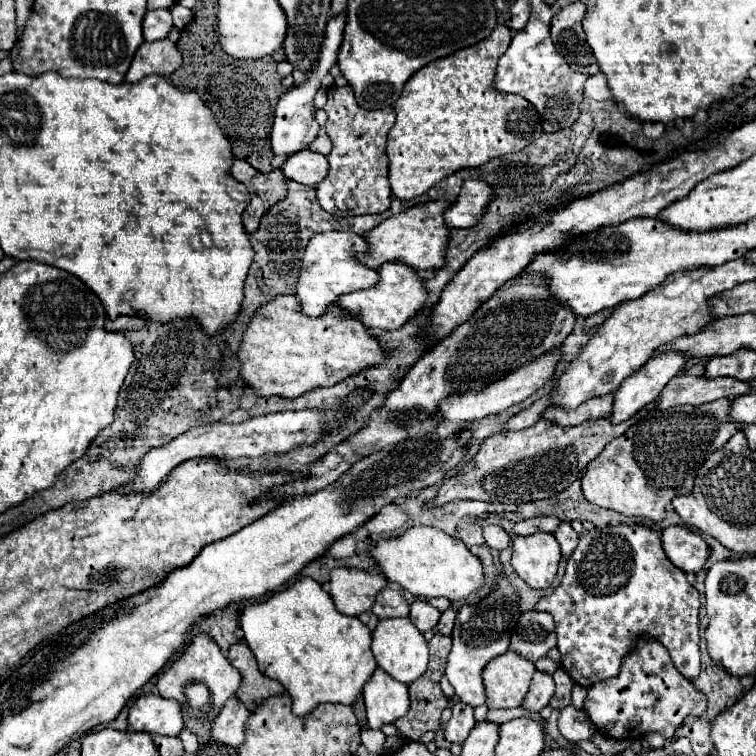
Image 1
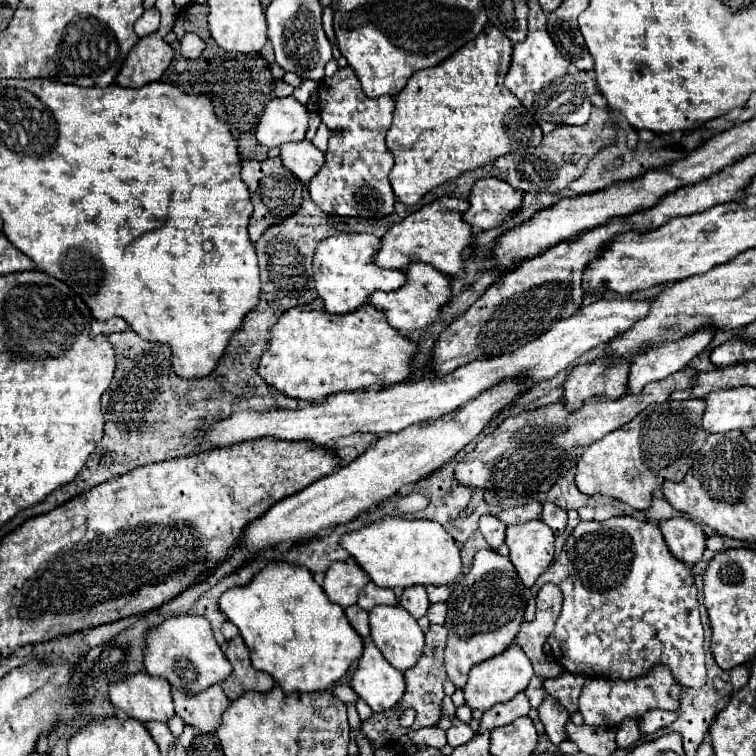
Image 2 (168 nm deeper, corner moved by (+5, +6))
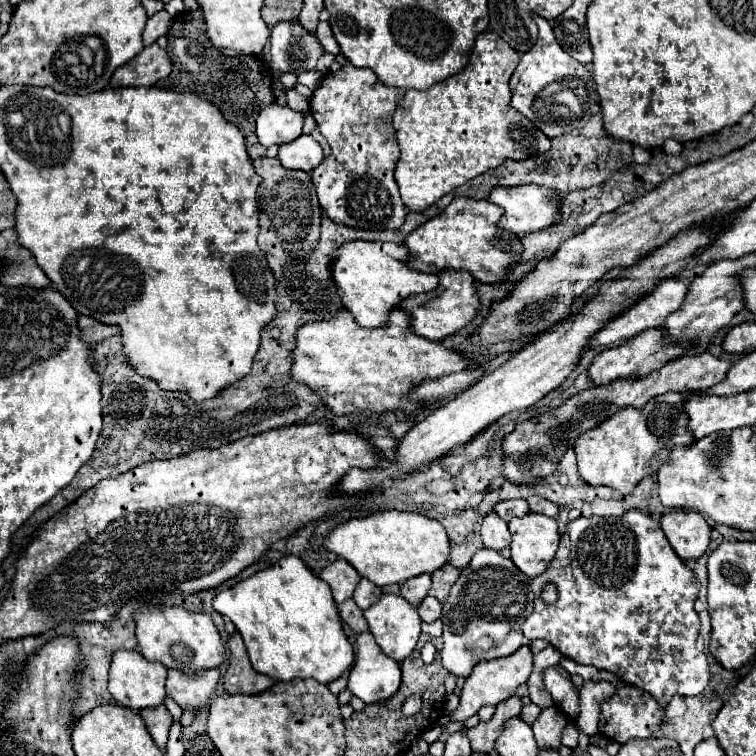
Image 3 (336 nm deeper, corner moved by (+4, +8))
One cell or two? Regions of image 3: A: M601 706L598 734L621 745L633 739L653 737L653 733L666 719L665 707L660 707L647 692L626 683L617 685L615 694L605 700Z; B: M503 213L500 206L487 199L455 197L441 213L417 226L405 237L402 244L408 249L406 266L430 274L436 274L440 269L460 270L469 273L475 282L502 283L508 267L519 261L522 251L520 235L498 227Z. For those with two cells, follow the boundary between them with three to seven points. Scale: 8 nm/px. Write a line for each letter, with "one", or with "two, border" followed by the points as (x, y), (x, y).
A: one
B: one

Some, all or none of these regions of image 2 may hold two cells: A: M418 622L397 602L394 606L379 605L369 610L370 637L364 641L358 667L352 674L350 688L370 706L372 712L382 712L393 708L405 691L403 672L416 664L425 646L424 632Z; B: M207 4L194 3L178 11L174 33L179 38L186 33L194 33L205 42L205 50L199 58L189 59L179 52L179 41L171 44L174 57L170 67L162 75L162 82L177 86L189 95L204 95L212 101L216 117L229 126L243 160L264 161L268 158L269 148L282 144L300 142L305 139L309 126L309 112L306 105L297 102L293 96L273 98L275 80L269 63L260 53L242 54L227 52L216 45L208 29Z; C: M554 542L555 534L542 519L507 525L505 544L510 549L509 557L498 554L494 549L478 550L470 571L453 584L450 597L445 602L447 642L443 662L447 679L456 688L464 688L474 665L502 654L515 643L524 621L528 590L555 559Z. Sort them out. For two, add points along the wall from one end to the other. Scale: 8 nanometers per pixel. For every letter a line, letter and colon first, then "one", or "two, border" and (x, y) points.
A: two, border (369, 639), (381, 654), (402, 672)
B: two, border (273, 98), (262, 110), (254, 130), (255, 138), (264, 147), (268, 148)
C: two, border (509, 557), (508, 559), (517, 572), (518, 577), (528, 589)

